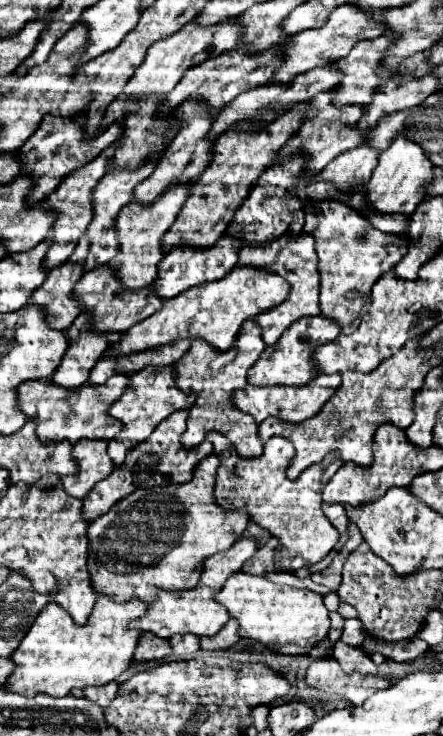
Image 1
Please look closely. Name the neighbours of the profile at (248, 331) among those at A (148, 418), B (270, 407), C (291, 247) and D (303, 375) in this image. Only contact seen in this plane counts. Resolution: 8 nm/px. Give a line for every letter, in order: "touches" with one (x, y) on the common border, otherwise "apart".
A: touches (179, 388)
B: touches (238, 408)
C: touches (259, 331)
D: touches (253, 364)

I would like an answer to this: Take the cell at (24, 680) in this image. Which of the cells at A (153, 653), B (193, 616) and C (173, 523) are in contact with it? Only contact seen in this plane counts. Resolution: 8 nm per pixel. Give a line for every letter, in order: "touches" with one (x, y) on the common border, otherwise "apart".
A: touches (135, 647)
B: touches (136, 618)
C: touches (123, 603)

